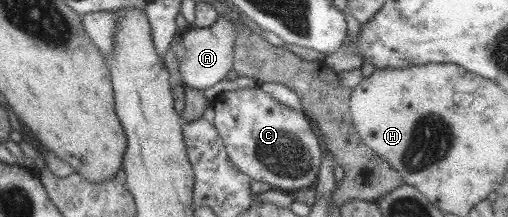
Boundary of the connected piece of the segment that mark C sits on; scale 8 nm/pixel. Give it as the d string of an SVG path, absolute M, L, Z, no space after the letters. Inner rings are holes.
M259 86L217 93L211 106L214 111L213 126L218 130L229 160L253 181L263 182L283 192L296 192L316 183L322 152L317 136L309 127L308 117L299 109L291 109L273 100Z

